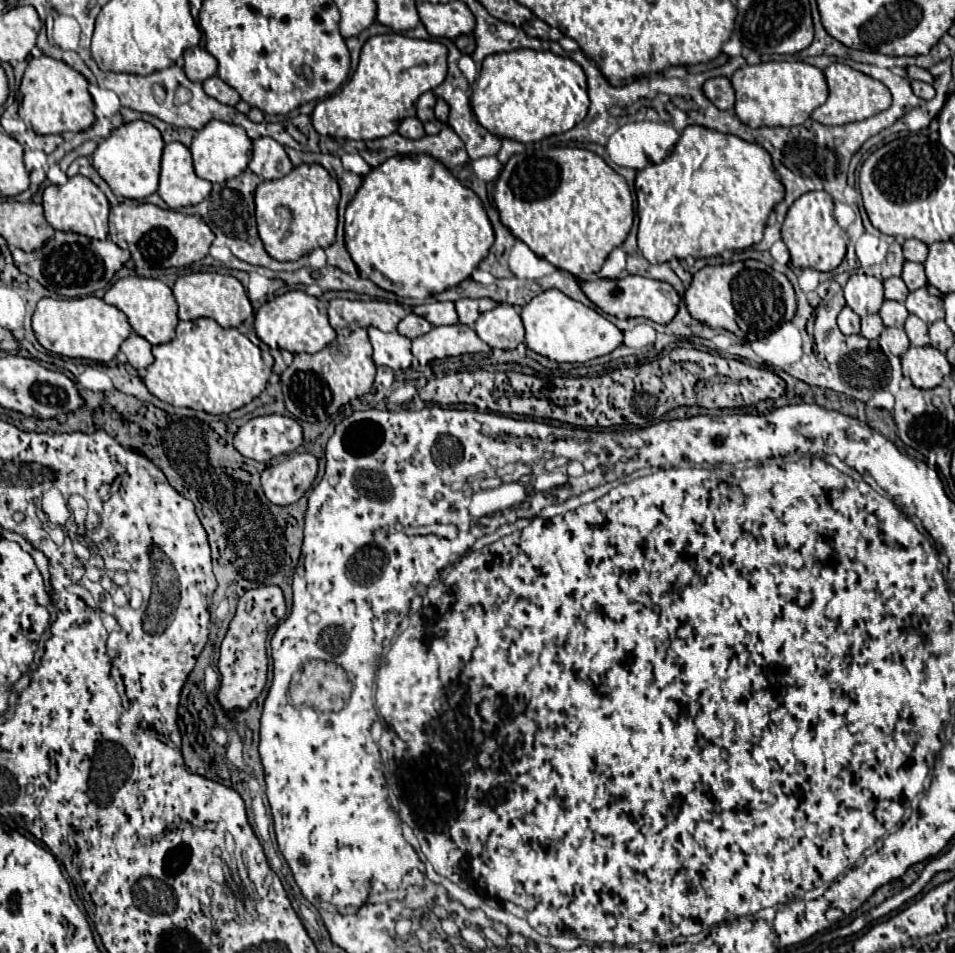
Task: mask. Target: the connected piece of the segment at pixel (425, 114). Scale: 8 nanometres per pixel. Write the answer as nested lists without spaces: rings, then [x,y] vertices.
[[[425,92],[419,102],[417,102],[417,118],[421,122],[427,122],[427,120],[433,120],[435,114],[433,114],[433,108],[435,108],[435,94],[433,92]]]

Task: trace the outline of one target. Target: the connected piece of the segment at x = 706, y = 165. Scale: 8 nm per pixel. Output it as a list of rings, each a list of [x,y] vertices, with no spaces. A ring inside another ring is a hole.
[[[689,126],[683,130],[673,152],[659,164],[651,164],[637,172],[635,178],[637,212],[639,212],[639,250],[651,262],[669,262],[671,258],[709,258],[723,250],[743,250],[763,238],[769,212],[783,200],[783,184],[775,178],[769,152],[745,142],[733,134],[723,134],[703,126]]]

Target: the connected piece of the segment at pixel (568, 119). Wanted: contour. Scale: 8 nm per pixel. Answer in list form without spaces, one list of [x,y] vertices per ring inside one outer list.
[[[519,48],[487,56],[471,90],[477,122],[495,136],[517,142],[537,142],[551,134],[563,134],[579,124],[589,108],[583,68],[553,52]]]

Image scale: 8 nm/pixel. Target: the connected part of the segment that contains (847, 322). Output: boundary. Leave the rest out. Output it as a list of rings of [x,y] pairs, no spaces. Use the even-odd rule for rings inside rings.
[[[845,306],[841,312],[839,312],[839,318],[837,318],[837,324],[839,324],[839,330],[843,334],[859,334],[859,316],[849,308]]]

